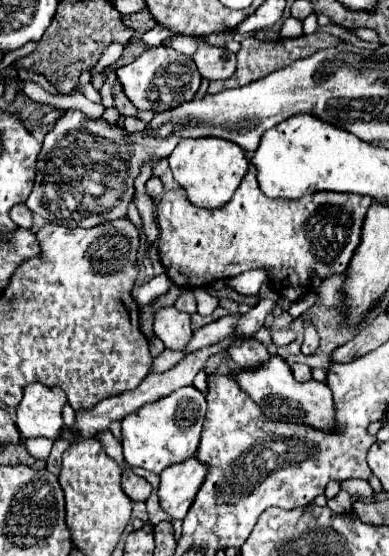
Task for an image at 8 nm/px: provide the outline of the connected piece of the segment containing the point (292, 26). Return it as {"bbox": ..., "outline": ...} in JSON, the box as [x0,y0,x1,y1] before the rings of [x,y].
{"bbox":[281,18,303,38],"outline":[[[287,18],[283,28],[281,28],[281,36],[283,38],[299,38],[303,36],[303,20],[297,20],[297,18]]]}

